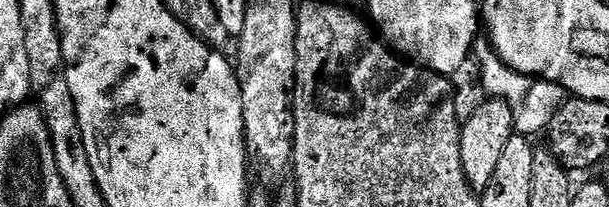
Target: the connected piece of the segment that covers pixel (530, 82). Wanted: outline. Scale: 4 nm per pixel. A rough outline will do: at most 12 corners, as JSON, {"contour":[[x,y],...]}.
{"contour":[[477,38],[485,93],[506,102],[521,136],[543,133],[566,93],[524,76]]}

